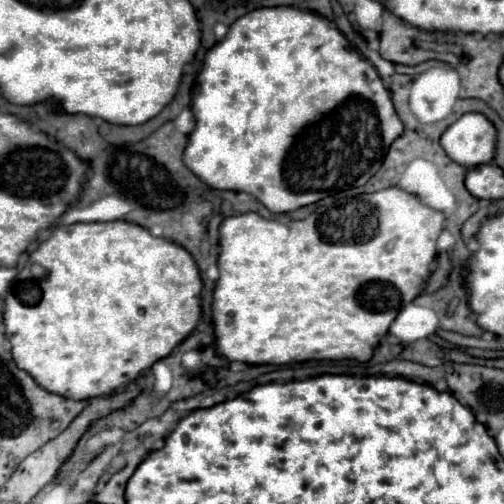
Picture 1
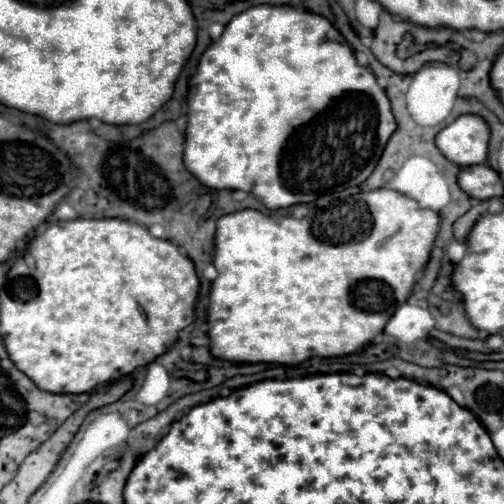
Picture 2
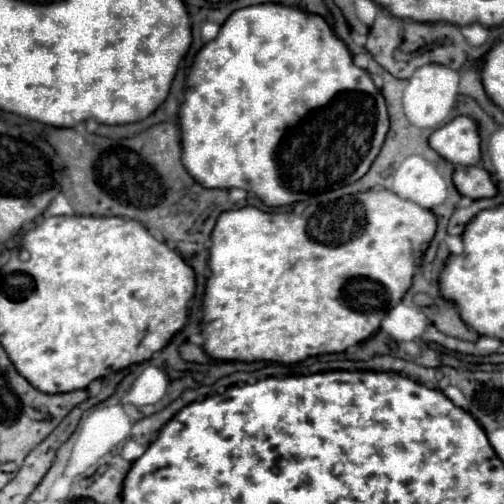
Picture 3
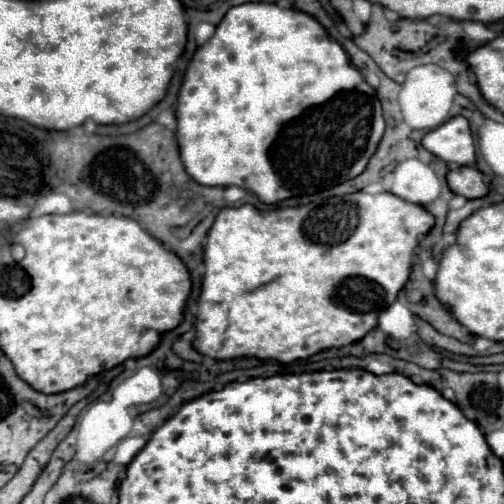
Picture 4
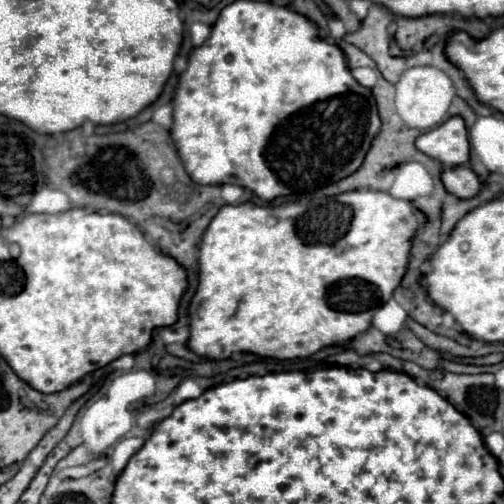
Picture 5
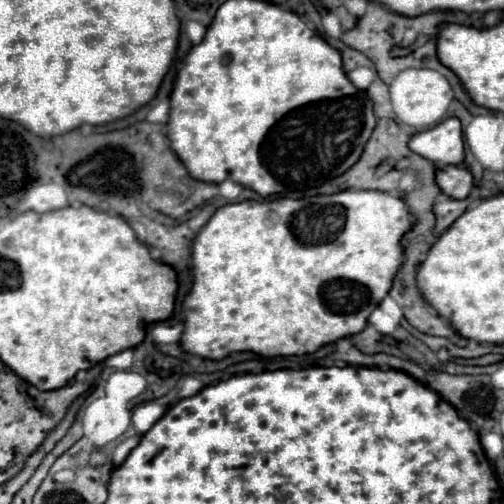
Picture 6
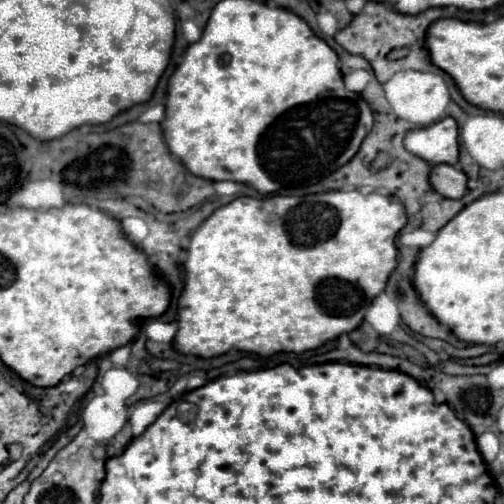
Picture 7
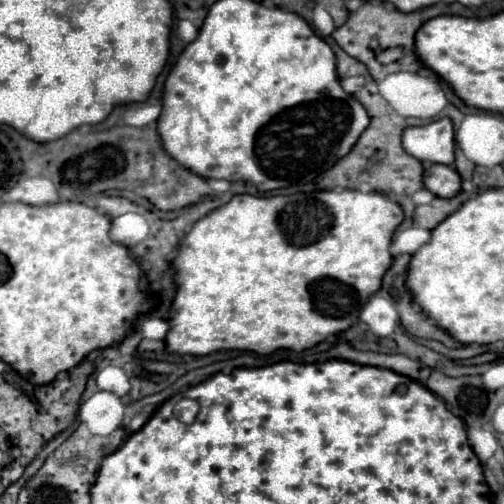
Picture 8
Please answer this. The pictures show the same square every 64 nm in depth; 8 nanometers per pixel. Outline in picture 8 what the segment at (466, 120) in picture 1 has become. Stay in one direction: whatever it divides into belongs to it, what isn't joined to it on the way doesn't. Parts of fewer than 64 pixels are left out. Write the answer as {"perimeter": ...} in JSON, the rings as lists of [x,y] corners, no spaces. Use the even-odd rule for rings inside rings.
{"perimeter":[[[440,118],[424,126],[410,126],[402,134],[404,150],[430,164],[454,164],[454,124],[450,118]]]}

